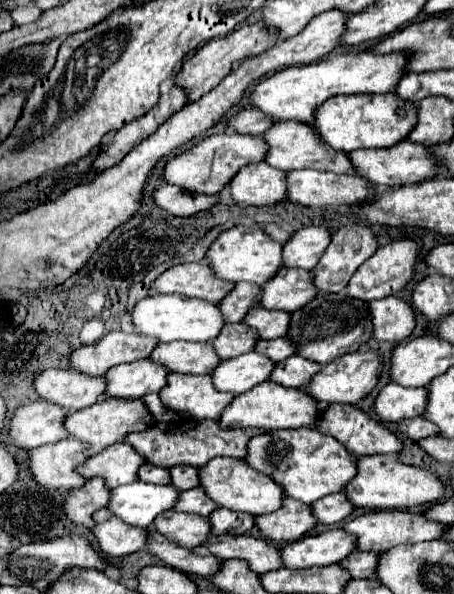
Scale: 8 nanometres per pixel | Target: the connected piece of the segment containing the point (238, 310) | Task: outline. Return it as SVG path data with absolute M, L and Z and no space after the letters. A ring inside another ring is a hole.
M236 283L236 287L218 303L224 321L236 323L242 321L246 311L254 307L254 299L258 299L258 285L254 283Z

